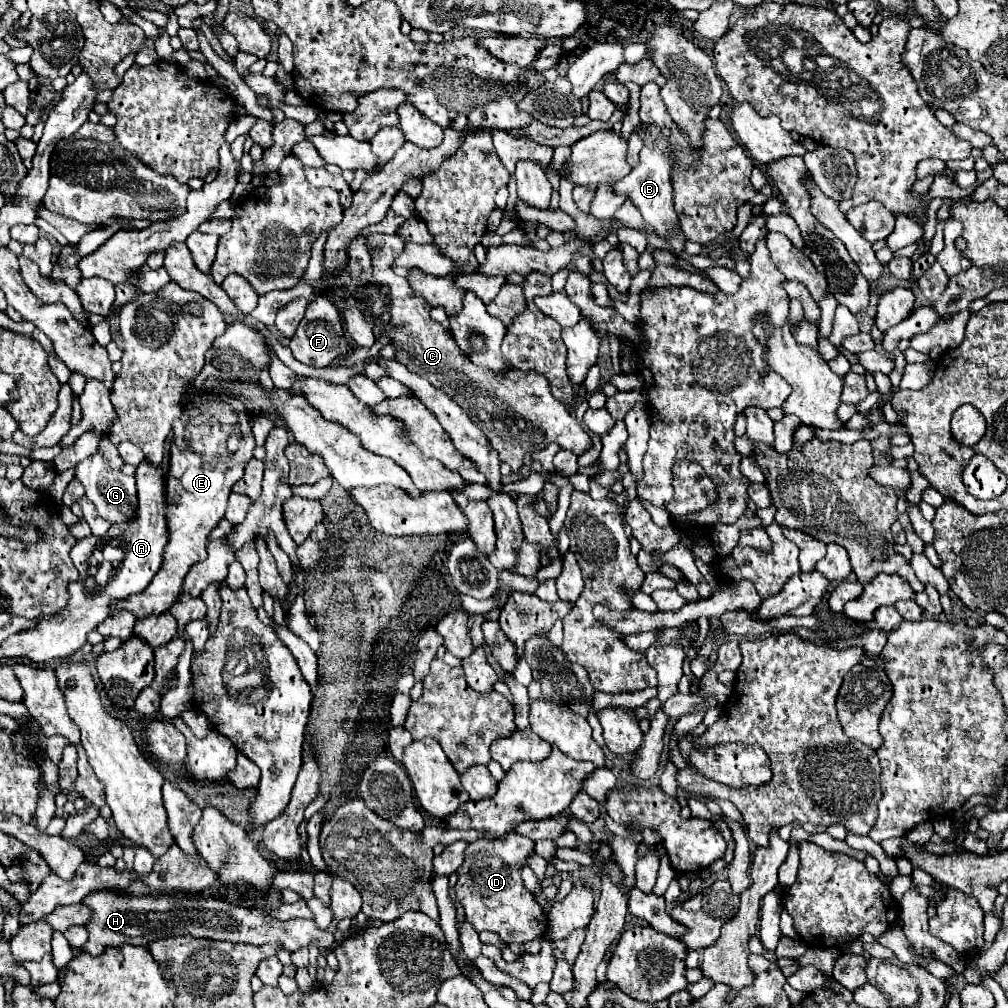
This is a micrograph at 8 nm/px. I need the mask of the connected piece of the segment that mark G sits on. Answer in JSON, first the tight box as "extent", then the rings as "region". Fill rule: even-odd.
{"extent":[76,450,138,524],"region":[[[98,450],[96,454],[88,456],[86,460],[82,460],[76,466],[76,480],[82,482],[82,486],[86,488],[86,498],[90,498],[98,510],[98,514],[104,520],[110,520],[112,524],[124,522],[124,520],[132,520],[136,506],[138,506],[138,496],[136,496],[136,482],[132,476],[122,474],[122,470],[112,470],[112,466],[108,464],[108,460],[104,458],[104,454]]]}

